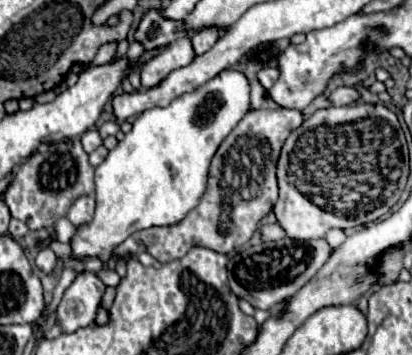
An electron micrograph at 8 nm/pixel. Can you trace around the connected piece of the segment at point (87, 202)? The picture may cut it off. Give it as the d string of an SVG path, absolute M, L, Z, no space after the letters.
M81 196L81 198L77 198L75 204L71 206L67 218L69 218L75 226L83 226L83 224L91 222L93 212L95 212L95 198L93 198L93 196Z

